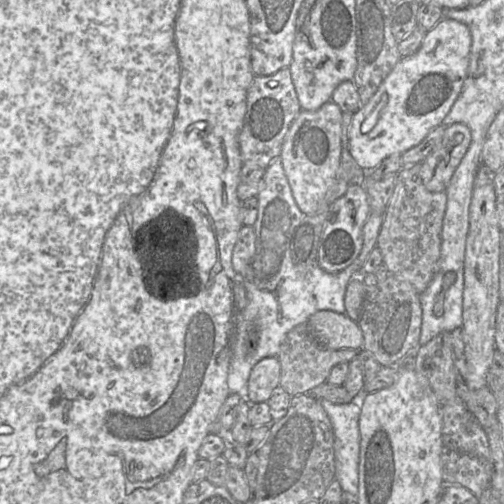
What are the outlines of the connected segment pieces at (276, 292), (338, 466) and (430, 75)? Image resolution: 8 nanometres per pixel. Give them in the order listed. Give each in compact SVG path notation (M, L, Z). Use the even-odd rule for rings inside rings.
M280 158L274 159L271 164L266 168L264 176L262 178L261 182L261 188L257 195L258 200L258 216L256 219L255 224L253 225L254 231L255 231L255 254L254 257L251 260L251 263L246 268L246 271L242 274L237 274L238 277L242 277L243 285L246 290L246 296L247 296L247 305L245 308L241 311L235 311L235 323L234 327L231 330L230 334L230 340L229 340L229 362L228 362L228 373L227 373L227 385L228 385L228 392L230 393L244 393L246 384L248 382L250 372L252 368L255 366L257 362L262 360L266 357L278 357L278 353L280 351L280 345L284 341L286 335L297 325L307 323L309 318L317 313L318 311L322 310L330 310L336 313L345 314L345 305L344 305L344 296L346 292L346 288L348 283L352 280L354 277L361 277L362 279L362 273L359 273L360 270L362 270L362 262L358 260L358 258L346 269L343 271L336 273L336 274L330 274L325 272L320 266L316 267L299 267L295 260L295 251L292 251L292 242L293 242L293 235L294 231L299 225L302 226L308 226L311 229L313 228L311 224L306 224L305 222L301 222L302 219L306 216L297 206L295 199L293 197L288 179L285 175L284 168L282 166L282 162Z
M318 400L328 415L334 434L335 479L345 495L358 495L361 408L353 402L333 404Z
M443 17L432 29L426 32L421 47L415 54L400 59L400 61L396 64L394 69L390 72L390 74L385 78L383 83L380 85L374 96L369 100L369 102L363 106L360 106L360 108L353 115L349 131L349 150L352 158L361 169L368 172L372 171L376 167L378 167L379 164L385 158L389 157L390 155L392 154L402 155L404 152L420 144L434 128L436 128L439 125L442 125L444 118L450 112L453 104L455 103L456 99L458 98L462 90L464 81L467 76L468 66L470 64L471 46L472 46L472 36L469 28L465 24L460 23L454 19L448 19Z

